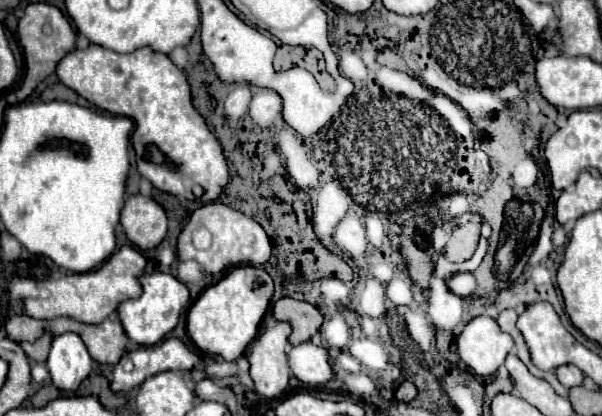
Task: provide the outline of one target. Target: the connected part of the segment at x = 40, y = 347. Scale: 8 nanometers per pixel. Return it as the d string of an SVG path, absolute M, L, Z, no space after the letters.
M45 333L35 343L21 343L21 347L23 347L23 351L27 353L29 359L33 359L37 363L45 363L47 355L49 355L49 349L51 349L51 341L53 341L53 337L49 333Z

